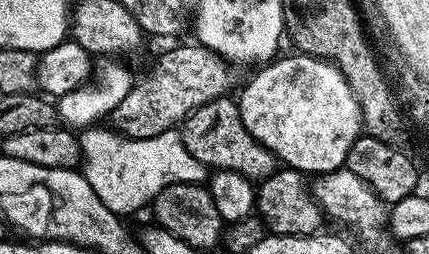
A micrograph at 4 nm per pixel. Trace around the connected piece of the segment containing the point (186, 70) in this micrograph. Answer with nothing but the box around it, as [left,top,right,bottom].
[107,44,238,139]

